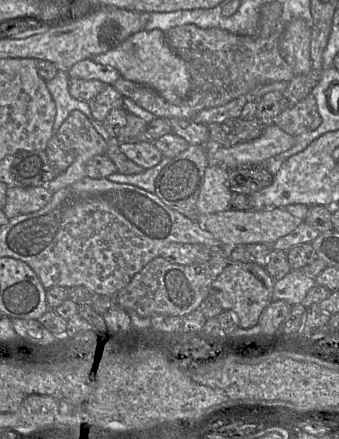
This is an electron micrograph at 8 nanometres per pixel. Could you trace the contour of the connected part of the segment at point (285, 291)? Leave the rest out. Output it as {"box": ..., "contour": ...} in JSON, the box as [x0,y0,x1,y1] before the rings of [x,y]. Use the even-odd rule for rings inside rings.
{"box":[272,269,315,305],"contour":[[[291,269],[285,277],[275,281],[272,301],[284,300],[290,305],[301,304],[315,285],[315,278],[305,275],[301,269]]]}

